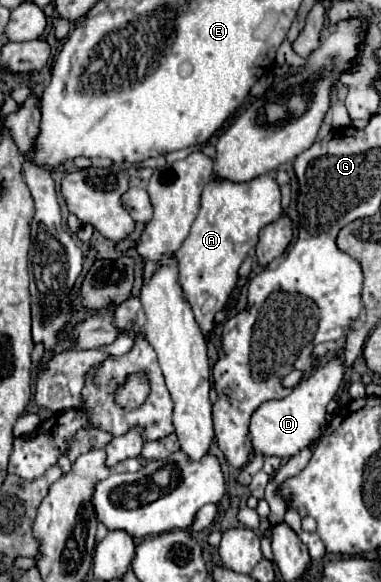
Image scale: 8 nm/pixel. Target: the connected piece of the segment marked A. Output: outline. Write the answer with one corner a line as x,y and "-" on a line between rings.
261,175
247,183
213,177
205,185
201,209
193,221
191,233
177,251
181,269
179,281
203,333
213,329
213,317
223,309
227,297
237,285
237,269
245,261
249,249
257,245
259,231
267,223
279,219
281,213
281,189
273,175

